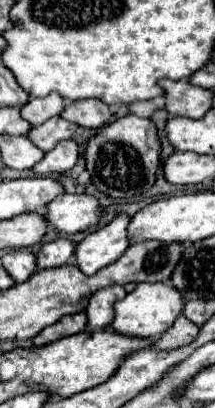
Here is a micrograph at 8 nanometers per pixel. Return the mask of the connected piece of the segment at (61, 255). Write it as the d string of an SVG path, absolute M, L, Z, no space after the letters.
M55 239L51 243L43 243L37 257L37 269L53 269L71 261L75 245L67 239Z

